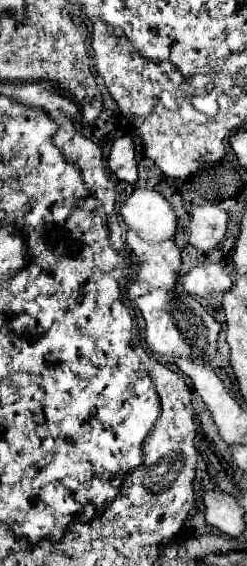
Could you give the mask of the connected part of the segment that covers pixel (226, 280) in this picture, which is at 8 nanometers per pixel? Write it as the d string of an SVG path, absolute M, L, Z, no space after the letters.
M203 261L183 275L183 289L195 297L209 297L213 293L227 291L231 287L231 275L227 265L219 261Z

